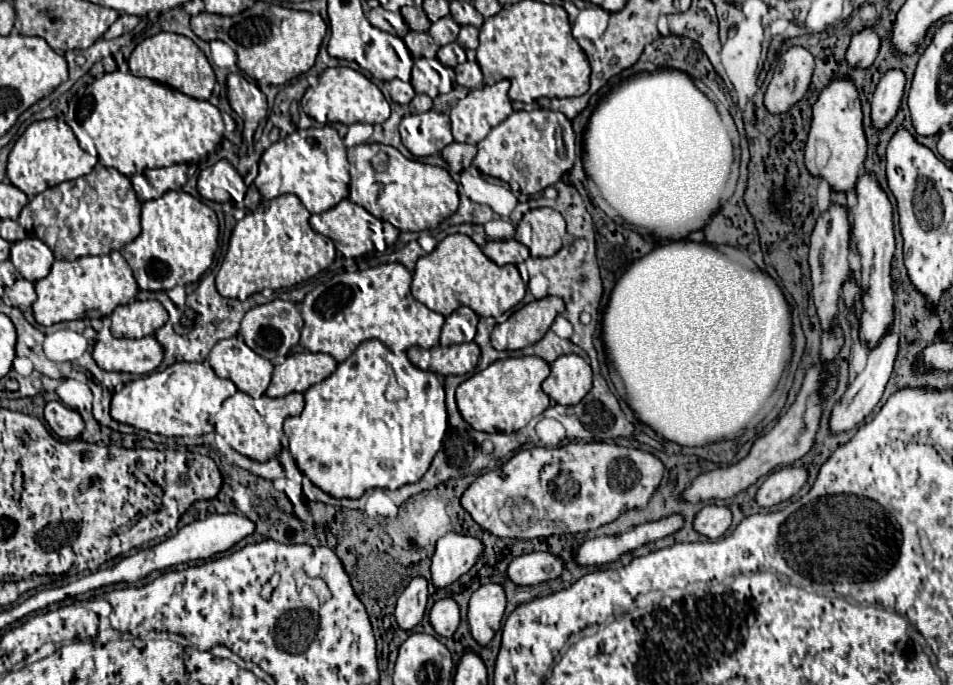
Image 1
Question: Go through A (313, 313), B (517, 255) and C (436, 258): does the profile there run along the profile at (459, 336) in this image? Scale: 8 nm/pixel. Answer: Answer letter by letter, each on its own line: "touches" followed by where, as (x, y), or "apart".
A: touches (440, 330)
B: apart
C: touches (466, 306)

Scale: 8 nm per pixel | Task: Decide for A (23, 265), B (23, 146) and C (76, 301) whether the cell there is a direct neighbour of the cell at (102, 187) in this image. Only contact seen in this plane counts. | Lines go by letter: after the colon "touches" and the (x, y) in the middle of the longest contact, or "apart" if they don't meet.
A: touches (44, 244)
B: touches (64, 182)
C: touches (87, 255)

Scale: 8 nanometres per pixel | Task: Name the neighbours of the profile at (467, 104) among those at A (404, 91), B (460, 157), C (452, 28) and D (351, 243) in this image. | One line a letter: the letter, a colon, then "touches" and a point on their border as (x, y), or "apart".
A: apart
B: touches (464, 142)
C: apart
D: apart

